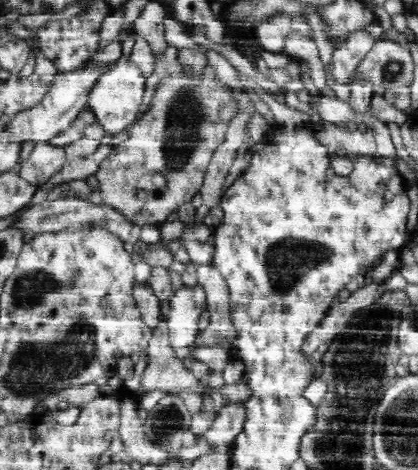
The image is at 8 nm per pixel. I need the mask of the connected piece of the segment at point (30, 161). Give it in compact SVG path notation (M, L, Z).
M36 142L30 157L18 167L22 178L38 187L52 175L62 171L68 163L66 146L58 146L51 142Z

